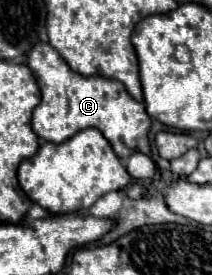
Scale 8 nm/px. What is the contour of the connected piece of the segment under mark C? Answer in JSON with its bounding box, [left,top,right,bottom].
[26,43,152,163]

